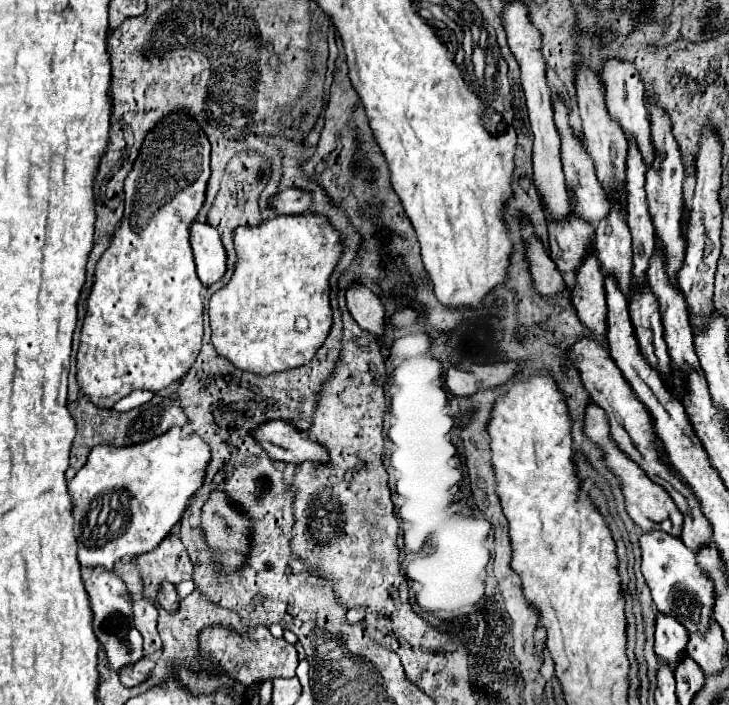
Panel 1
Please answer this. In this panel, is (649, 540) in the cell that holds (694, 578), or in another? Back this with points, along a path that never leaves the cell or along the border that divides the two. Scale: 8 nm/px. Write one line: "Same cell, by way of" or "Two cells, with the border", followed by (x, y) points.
Same cell, by way of (682, 559), (662, 548)

